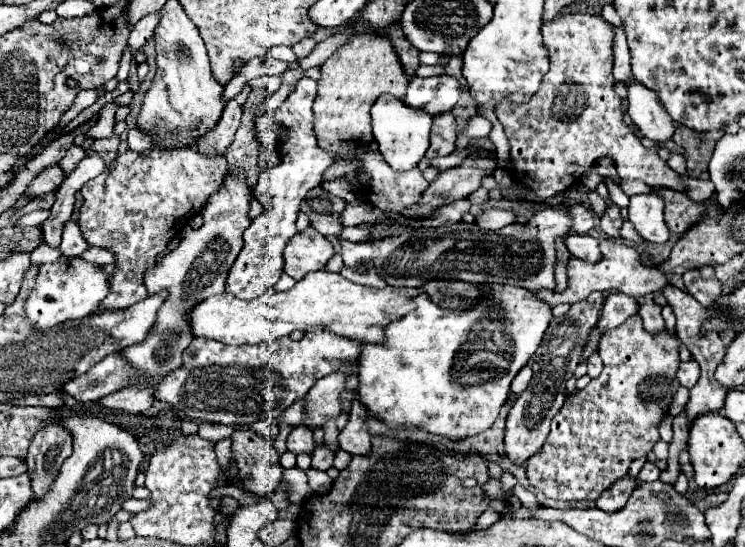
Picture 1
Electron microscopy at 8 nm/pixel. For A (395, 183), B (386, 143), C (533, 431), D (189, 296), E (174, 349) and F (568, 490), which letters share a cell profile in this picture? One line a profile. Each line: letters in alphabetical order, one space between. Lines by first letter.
A
B
C
D E
F

